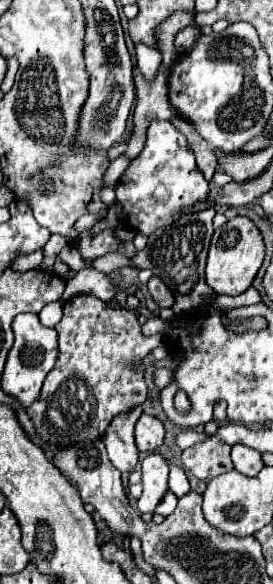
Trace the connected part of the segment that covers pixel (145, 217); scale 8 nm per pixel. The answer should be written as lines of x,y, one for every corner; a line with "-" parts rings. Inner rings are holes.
152,121
146,147
122,173
116,185
116,197
124,207
124,223
144,235
150,235
156,227
172,223
180,209
206,199
208,181
198,171
186,137
170,121

